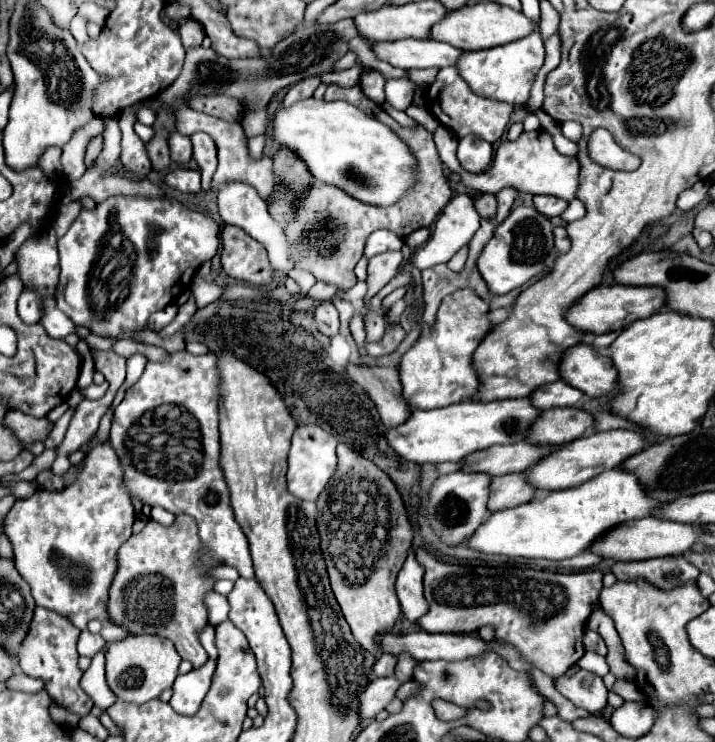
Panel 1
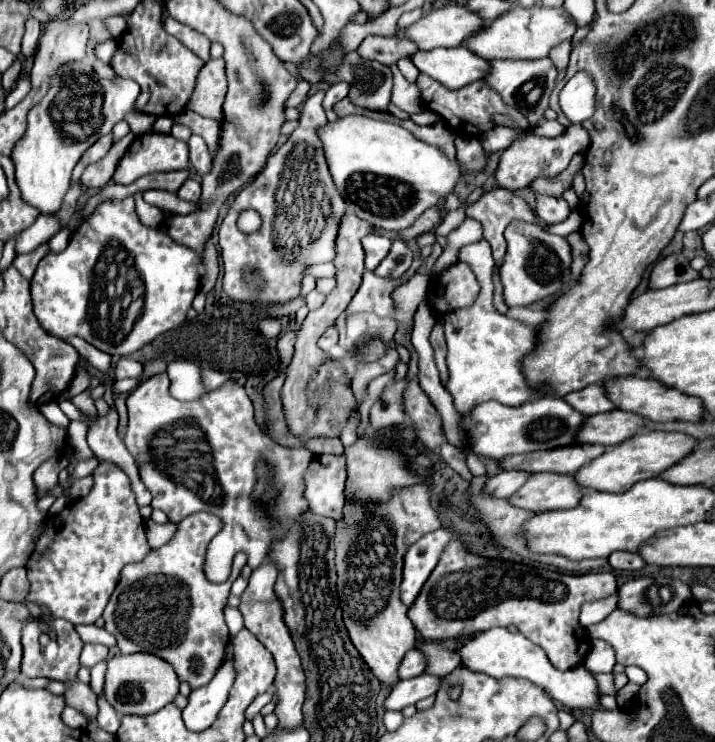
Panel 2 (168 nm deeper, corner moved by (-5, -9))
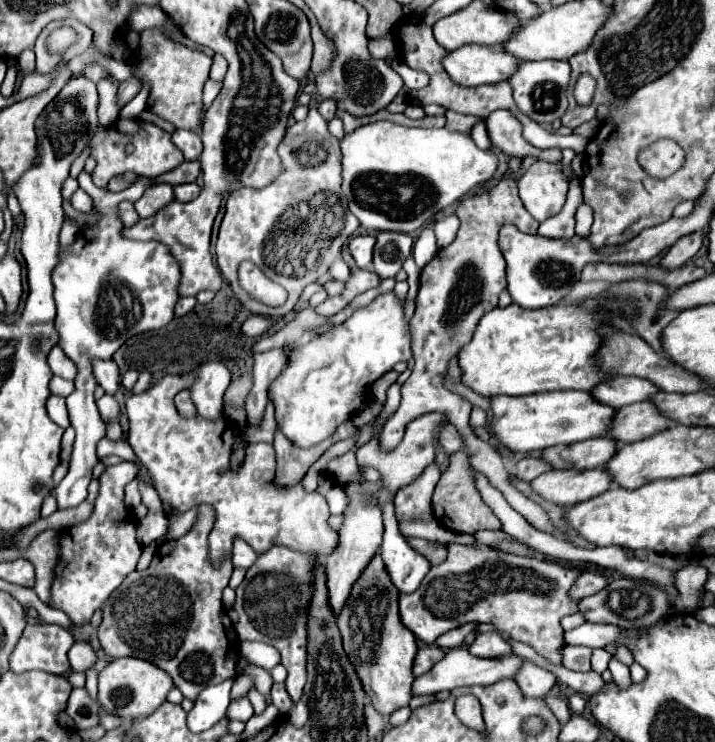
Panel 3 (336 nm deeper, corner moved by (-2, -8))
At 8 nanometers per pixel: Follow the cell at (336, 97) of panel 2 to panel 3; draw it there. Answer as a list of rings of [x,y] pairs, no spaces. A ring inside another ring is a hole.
[[[323,99],[323,101],[319,103],[319,113],[323,115],[325,121],[331,121],[331,119],[335,117],[335,111],[337,111],[337,103],[335,103],[335,101]]]

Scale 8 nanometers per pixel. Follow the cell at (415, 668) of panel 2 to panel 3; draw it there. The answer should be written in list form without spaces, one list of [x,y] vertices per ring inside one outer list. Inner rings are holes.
[[[437,645],[421,647],[421,649],[417,651],[415,661],[413,661],[413,675],[419,677],[419,675],[427,673],[427,671],[429,671],[429,669],[439,661],[439,659],[443,659],[443,655],[445,655],[445,651],[439,649]],[[437,653],[439,653],[439,657],[437,657]]]

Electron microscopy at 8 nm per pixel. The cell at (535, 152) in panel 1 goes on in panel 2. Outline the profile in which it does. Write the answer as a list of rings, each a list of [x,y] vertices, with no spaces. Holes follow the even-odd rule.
[[[570,126],[562,136],[558,138],[542,138],[542,136],[532,136],[532,134],[524,134],[522,138],[516,138],[500,156],[500,164],[498,164],[498,172],[496,172],[496,182],[502,188],[508,190],[520,190],[524,186],[528,186],[530,182],[534,182],[538,176],[556,176],[562,170],[566,170],[566,166],[572,160],[572,154],[582,152],[590,146],[590,134],[582,128],[582,126]]]

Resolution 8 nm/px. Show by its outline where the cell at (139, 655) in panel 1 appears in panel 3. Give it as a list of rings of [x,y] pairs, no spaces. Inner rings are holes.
[[[135,657],[113,659],[99,673],[99,701],[107,713],[117,715],[121,719],[143,719],[151,715],[165,703],[171,687],[173,681],[163,669],[157,669],[153,663]]]

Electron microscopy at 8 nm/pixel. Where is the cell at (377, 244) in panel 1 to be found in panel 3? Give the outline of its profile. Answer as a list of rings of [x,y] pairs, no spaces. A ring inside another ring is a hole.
[[[357,235],[349,239],[349,251],[361,269],[369,269],[373,261],[373,247],[375,247],[375,237],[373,235]]]

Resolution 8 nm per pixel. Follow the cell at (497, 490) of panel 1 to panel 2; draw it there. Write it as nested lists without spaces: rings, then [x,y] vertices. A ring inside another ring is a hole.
[[[532,474],[528,482],[510,496],[510,502],[518,508],[532,512],[574,508],[584,496],[584,488],[574,476],[562,474]]]

